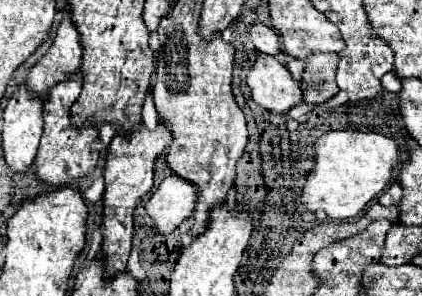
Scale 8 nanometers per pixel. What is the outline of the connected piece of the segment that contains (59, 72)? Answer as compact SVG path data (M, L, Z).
M65 19L59 29L57 37L47 51L47 55L29 71L27 87L33 91L33 95L41 95L41 99L49 97L49 87L53 83L61 83L69 71L79 71L81 65L81 43L79 33L69 19Z

